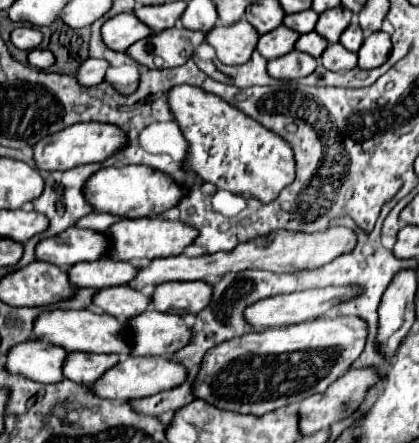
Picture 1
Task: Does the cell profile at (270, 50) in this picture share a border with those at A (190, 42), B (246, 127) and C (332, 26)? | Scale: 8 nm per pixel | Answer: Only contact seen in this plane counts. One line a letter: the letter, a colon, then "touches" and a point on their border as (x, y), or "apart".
A: apart
B: apart
C: apart

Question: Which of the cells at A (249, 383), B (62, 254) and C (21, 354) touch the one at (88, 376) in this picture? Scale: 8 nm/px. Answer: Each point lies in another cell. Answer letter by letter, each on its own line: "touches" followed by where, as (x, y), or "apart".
A: apart
B: apart
C: touches (62, 365)

